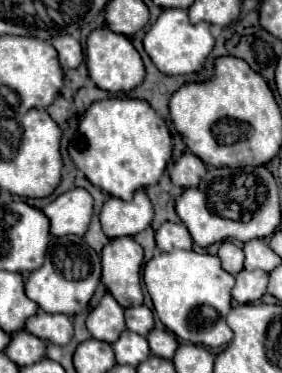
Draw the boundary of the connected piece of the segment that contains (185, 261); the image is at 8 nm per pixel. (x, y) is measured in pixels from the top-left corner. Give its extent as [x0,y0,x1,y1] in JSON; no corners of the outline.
[143,250,235,346]

